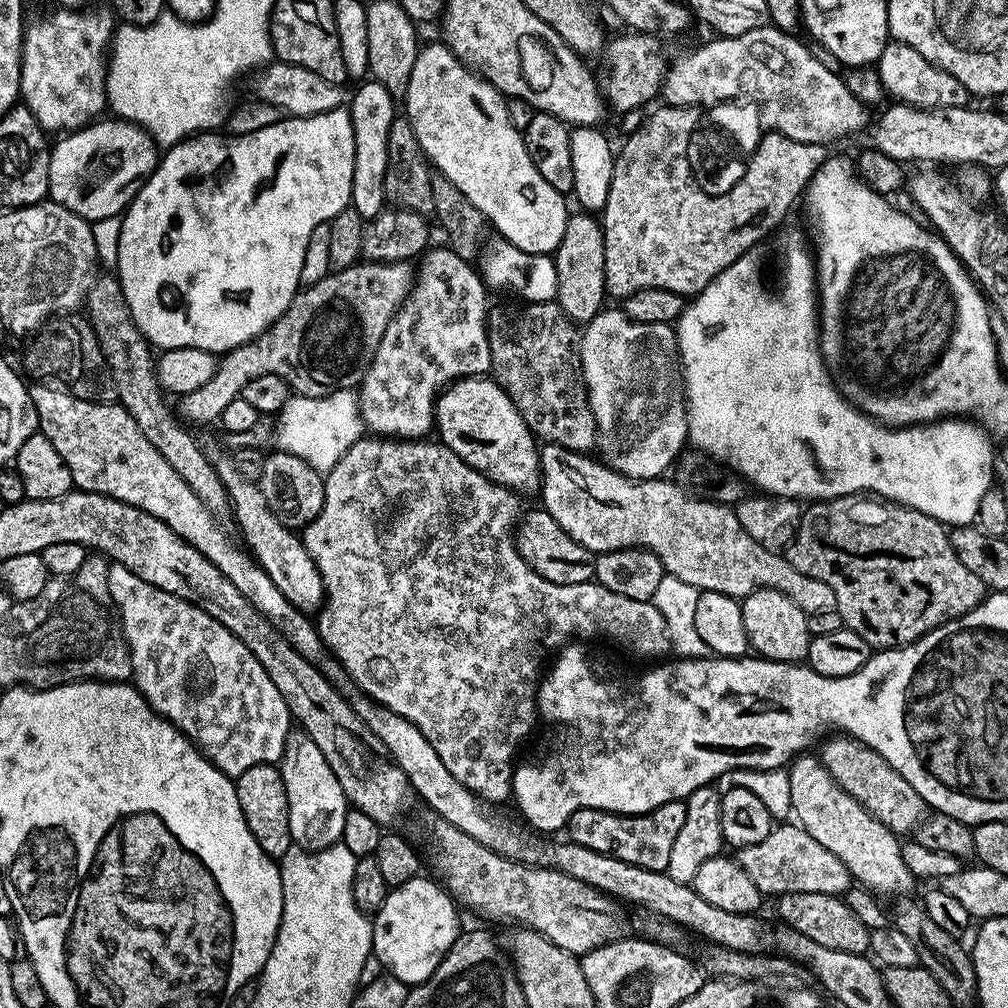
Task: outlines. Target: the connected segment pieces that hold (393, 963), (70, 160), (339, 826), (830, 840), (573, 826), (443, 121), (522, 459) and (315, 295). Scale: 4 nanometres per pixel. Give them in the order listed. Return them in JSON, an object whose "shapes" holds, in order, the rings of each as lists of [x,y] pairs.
{"shapes":[[[[427,875],[415,876],[410,882],[389,891],[386,902],[374,914],[372,920],[372,950],[379,958],[383,971],[391,976],[396,976],[407,986],[421,984],[434,974],[434,970],[442,962],[442,958],[456,941],[462,925],[456,917],[458,905],[447,891],[435,879],[427,880]]],[[[119,118],[111,119],[101,119],[67,133],[51,149],[48,179],[51,203],[61,204],[89,222],[120,216],[158,163],[158,145],[143,128]]],[[[289,731],[284,759],[279,761],[278,767],[286,786],[293,845],[308,852],[321,852],[341,843],[350,805],[342,786],[338,786],[338,778],[334,778],[334,770],[330,770],[326,758],[322,758],[322,750],[318,750],[307,732]]],[[[800,754],[787,765],[788,772],[788,800],[792,803],[792,812],[795,823],[819,842],[846,866],[853,881],[859,887],[867,888],[877,897],[896,896],[908,898],[918,887],[916,877],[910,874],[906,862],[902,859],[900,846],[901,837],[890,831],[878,818],[874,818],[861,804],[842,786],[830,778],[830,774],[820,765],[819,759],[812,754]]],[[[671,800],[637,816],[597,808],[579,808],[577,812],[570,814],[566,833],[568,832],[567,839],[571,843],[586,846],[586,850],[610,854],[622,862],[630,862],[630,866],[667,872],[670,849],[674,846],[674,838],[678,838],[678,833],[682,830],[682,822],[686,822],[686,803],[683,800]]],[[[437,42],[437,44],[425,43],[421,47],[418,58],[414,62],[414,70],[410,74],[410,86],[406,90],[406,94],[402,98],[402,104],[406,109],[406,115],[409,122],[414,126],[414,134],[418,138],[418,142],[422,146],[422,150],[428,156],[428,162],[439,175],[450,178],[450,182],[454,182],[454,186],[458,186],[458,190],[462,190],[462,194],[466,194],[466,198],[470,198],[470,202],[474,206],[478,206],[478,210],[483,214],[485,221],[489,225],[496,227],[495,231],[503,236],[505,240],[509,240],[514,246],[518,246],[518,250],[526,250],[533,252],[536,256],[555,253],[557,246],[562,242],[562,234],[566,231],[566,222],[570,215],[570,207],[566,201],[565,193],[554,190],[554,186],[550,186],[550,182],[546,182],[546,178],[542,178],[542,174],[538,174],[538,170],[534,170],[534,162],[530,162],[530,154],[524,145],[524,137],[522,132],[515,128],[511,122],[508,113],[508,100],[504,93],[498,91],[496,87],[480,76],[476,75],[471,68],[467,68],[462,61],[448,48],[447,44]]],[[[469,378],[457,380],[455,384],[448,385],[436,398],[435,427],[440,428],[439,443],[444,444],[462,462],[466,462],[474,470],[484,476],[489,476],[496,484],[511,488],[517,494],[524,492],[539,493],[542,488],[542,473],[540,471],[540,448],[537,437],[528,429],[528,423],[514,406],[514,402],[501,389],[495,379]]],[[[399,260],[393,264],[358,262],[341,272],[330,271],[316,285],[301,287],[288,309],[265,332],[219,357],[214,378],[206,382],[206,386],[198,386],[198,390],[190,390],[188,396],[179,397],[179,415],[189,425],[215,425],[222,410],[226,410],[226,406],[230,406],[230,402],[234,402],[234,398],[246,390],[246,385],[252,379],[262,374],[278,374],[278,378],[285,380],[293,393],[302,396],[329,396],[331,392],[343,388],[355,389],[364,381],[374,362],[374,354],[378,354],[382,334],[386,334],[386,326],[390,326],[394,314],[404,304],[413,283],[413,265],[409,261]]]]}

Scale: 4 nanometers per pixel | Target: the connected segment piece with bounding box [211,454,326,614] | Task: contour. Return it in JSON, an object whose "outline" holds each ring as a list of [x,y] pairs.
{"outline":[[[231,455],[211,457],[218,478],[228,487],[228,494],[234,509],[235,519],[240,519],[240,528],[248,539],[247,547],[256,562],[270,574],[270,582],[282,590],[292,605],[305,614],[312,614],[323,605],[326,599],[324,579],[312,556],[306,550],[303,539],[293,529],[287,528],[278,517],[266,506],[266,498],[262,498],[262,490],[255,480],[248,480],[236,469],[236,461]]]}

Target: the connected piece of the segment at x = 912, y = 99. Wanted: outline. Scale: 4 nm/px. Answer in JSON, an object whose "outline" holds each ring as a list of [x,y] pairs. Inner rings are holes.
{"outline":[[[889,42],[874,67],[880,76],[885,93],[889,97],[892,96],[893,101],[909,104],[915,108],[969,107],[970,94],[966,86],[962,86],[962,82],[958,82],[954,74],[946,74],[946,70],[926,62],[926,58],[922,58],[922,54],[914,50],[914,46]]]}

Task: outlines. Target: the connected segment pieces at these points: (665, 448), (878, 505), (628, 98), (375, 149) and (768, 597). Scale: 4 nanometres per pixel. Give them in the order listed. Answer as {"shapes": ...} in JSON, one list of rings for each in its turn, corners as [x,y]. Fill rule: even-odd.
{"shapes":[[[[602,310],[589,324],[583,325],[580,338],[580,366],[584,369],[584,385],[588,387],[588,401],[594,410],[596,419],[596,434],[598,437],[598,452],[603,463],[608,467],[629,476],[631,480],[655,480],[663,477],[664,472],[673,467],[676,457],[685,451],[688,440],[688,406],[684,398],[684,367],[680,365],[680,347],[676,341],[676,329],[672,324],[643,324],[634,322],[623,311],[608,312]]],[[[840,496],[836,500],[809,503],[803,509],[800,525],[794,534],[792,543],[786,549],[786,555],[789,562],[794,566],[794,570],[802,570],[802,574],[810,574],[810,578],[818,578],[822,582],[826,582],[826,586],[830,586],[830,590],[834,590],[835,609],[842,618],[844,627],[849,628],[854,634],[858,634],[876,650],[903,648],[906,644],[912,644],[918,638],[925,636],[930,630],[934,630],[951,620],[957,620],[960,616],[965,616],[967,612],[977,608],[986,595],[982,578],[978,578],[978,574],[974,574],[974,570],[968,570],[965,563],[962,562],[962,558],[958,558],[950,539],[949,529],[940,521],[934,519],[933,516],[927,516],[918,510],[906,507],[904,504],[898,504],[895,500]]],[[[631,30],[625,36],[616,36],[607,41],[602,53],[604,69],[598,72],[600,91],[607,107],[617,114],[639,109],[640,104],[651,105],[652,99],[661,95],[664,87],[666,59],[660,53],[661,41],[651,34],[641,34]]],[[[369,79],[356,93],[351,93],[350,103],[347,105],[348,113],[354,126],[354,178],[352,179],[352,202],[350,207],[358,210],[358,214],[366,222],[375,220],[379,212],[386,207],[386,142],[390,138],[390,126],[396,121],[398,115],[397,97],[386,90],[377,80]]],[[[759,588],[739,601],[742,626],[746,630],[749,649],[757,657],[777,660],[783,664],[803,661],[808,654],[812,635],[808,629],[808,613],[803,612],[786,594],[769,588]]]]}

